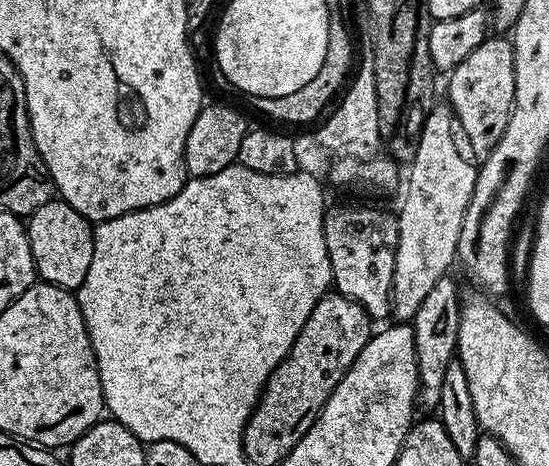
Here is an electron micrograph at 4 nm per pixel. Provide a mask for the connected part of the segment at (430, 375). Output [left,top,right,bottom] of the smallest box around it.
[411,275,462,407]

